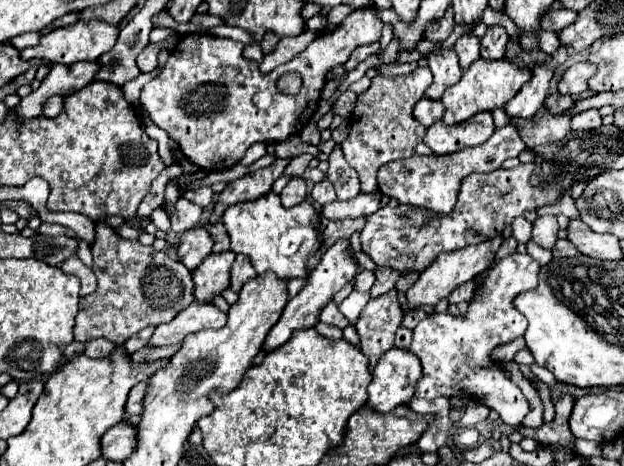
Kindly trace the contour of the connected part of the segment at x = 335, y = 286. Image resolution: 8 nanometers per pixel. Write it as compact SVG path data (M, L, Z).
M341 240L341 242L337 242L335 246L331 246L331 248L323 254L319 266L309 274L309 282L305 284L305 288L303 288L297 296L289 298L289 302L287 302L287 306L285 306L279 322L277 322L277 324L273 326L273 330L267 334L261 350L271 352L271 350L279 348L285 340L289 340L295 330L313 328L313 326L319 322L319 314L321 314L321 310L333 300L333 294L339 292L351 278L355 278L357 262L355 262L355 258L351 258L351 256L347 254L347 248L349 248L349 242L347 242L347 240Z

